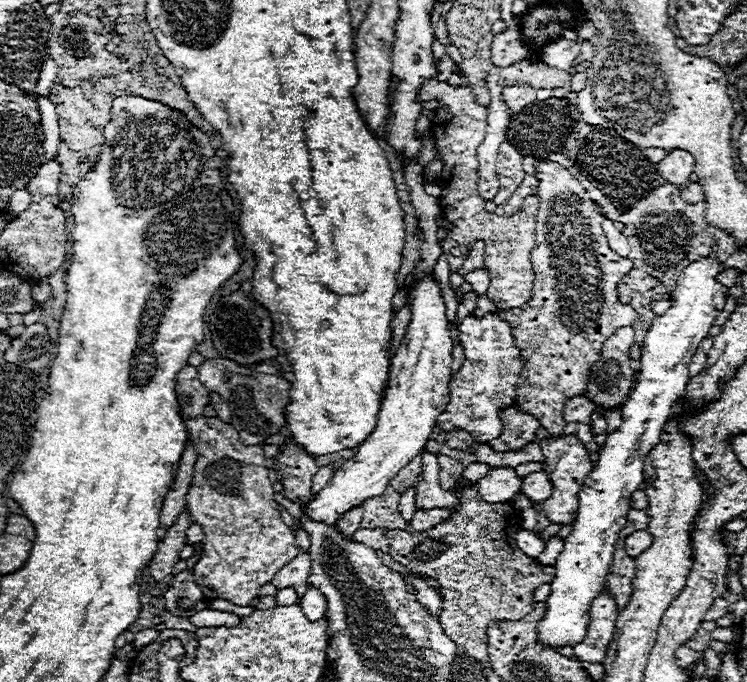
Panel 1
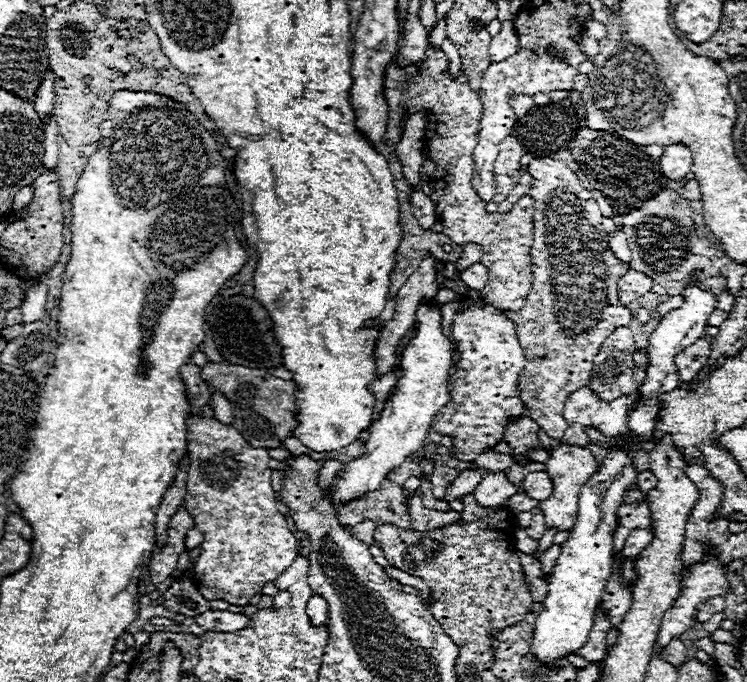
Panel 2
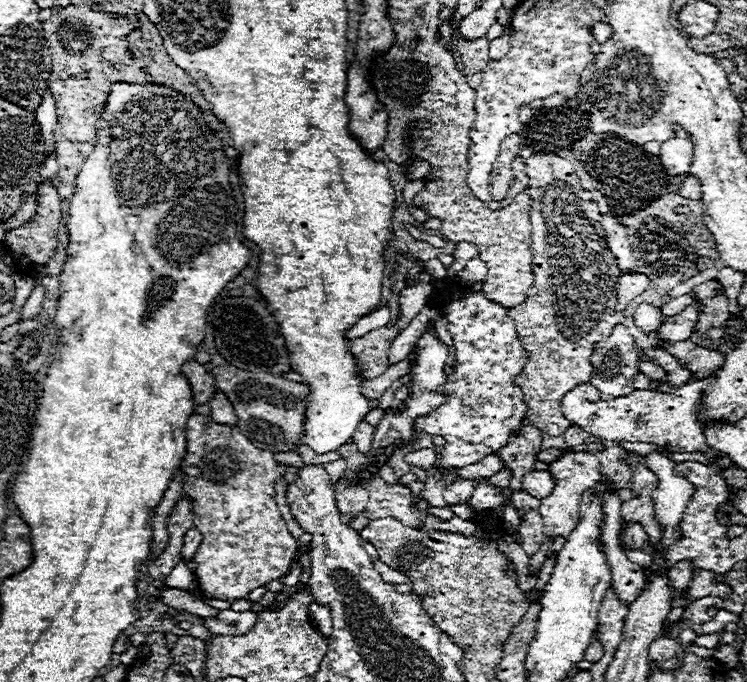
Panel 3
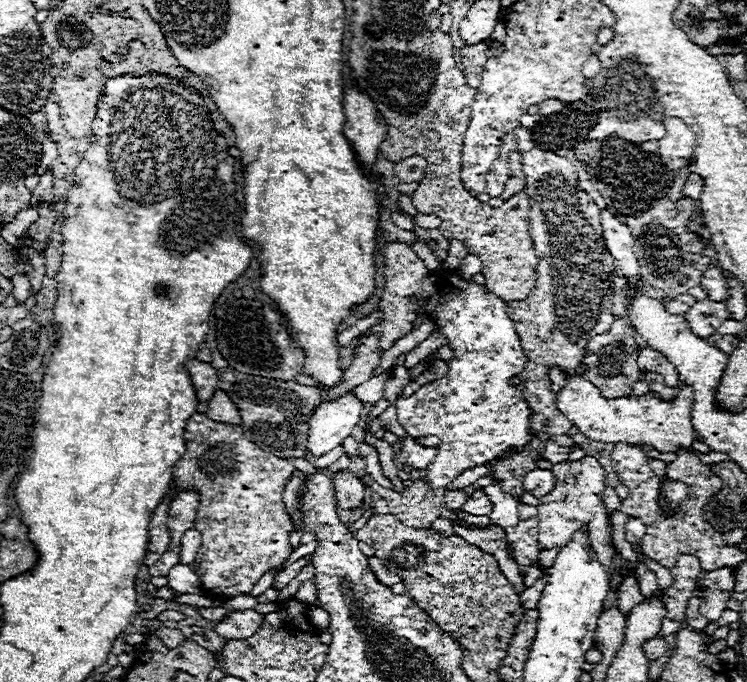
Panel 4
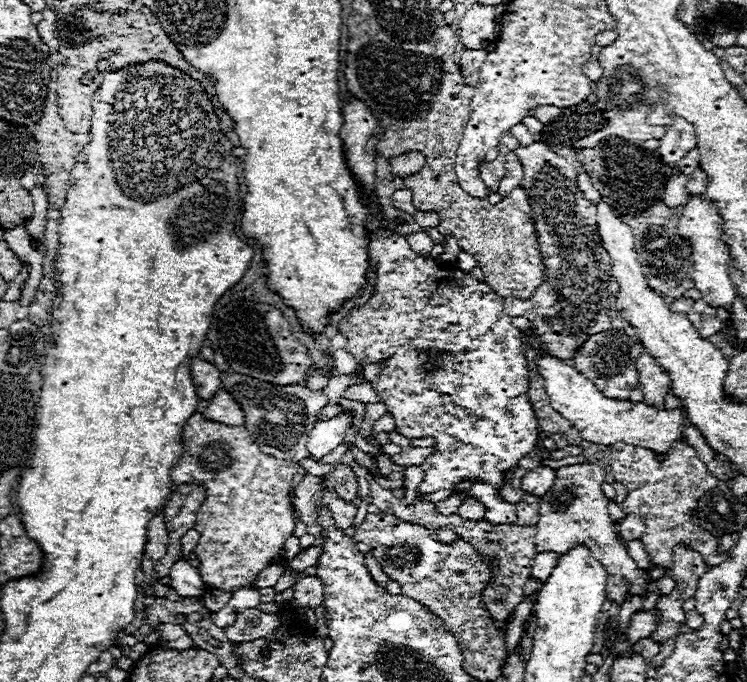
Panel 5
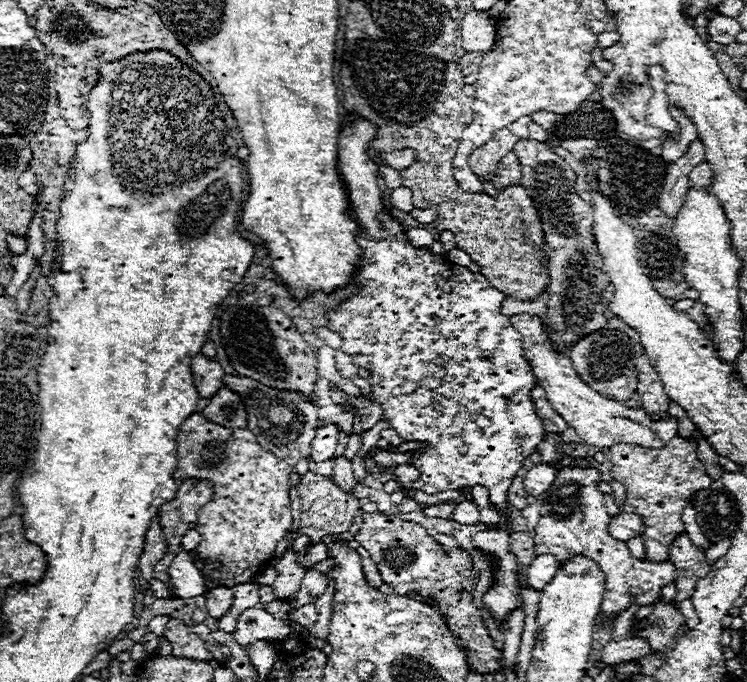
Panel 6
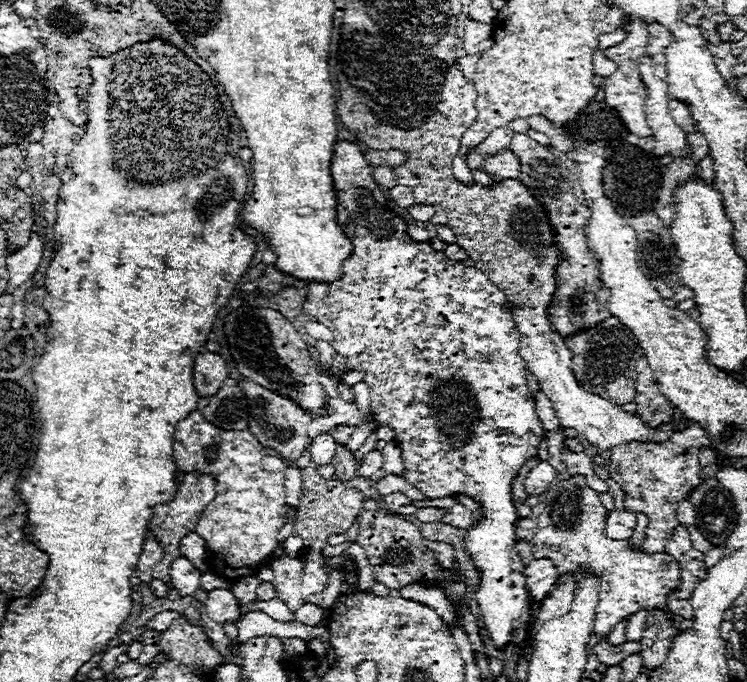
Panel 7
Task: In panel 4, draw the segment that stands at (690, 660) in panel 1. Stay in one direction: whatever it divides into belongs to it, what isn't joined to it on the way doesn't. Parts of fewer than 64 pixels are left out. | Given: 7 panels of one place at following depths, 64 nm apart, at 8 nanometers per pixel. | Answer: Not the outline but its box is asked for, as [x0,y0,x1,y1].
[644,638,670,660]

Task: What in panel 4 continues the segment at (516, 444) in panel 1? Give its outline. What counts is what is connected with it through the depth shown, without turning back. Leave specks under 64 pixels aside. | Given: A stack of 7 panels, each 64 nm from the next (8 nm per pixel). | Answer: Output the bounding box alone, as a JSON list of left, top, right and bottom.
[494,436,542,498]

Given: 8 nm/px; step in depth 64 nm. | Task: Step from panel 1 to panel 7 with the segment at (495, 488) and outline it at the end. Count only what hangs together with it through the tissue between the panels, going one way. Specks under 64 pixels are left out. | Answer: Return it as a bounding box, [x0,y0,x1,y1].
[442,504,474,528]

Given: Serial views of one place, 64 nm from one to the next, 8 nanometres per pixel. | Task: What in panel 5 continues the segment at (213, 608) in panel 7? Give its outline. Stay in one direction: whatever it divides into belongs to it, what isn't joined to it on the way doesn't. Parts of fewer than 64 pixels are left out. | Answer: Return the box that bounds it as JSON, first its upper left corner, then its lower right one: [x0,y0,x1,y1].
[204,590,232,614]

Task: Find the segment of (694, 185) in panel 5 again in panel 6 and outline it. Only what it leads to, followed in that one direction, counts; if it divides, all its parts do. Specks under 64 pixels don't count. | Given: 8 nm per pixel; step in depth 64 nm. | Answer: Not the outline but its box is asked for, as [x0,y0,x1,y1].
[690,162,712,188]

